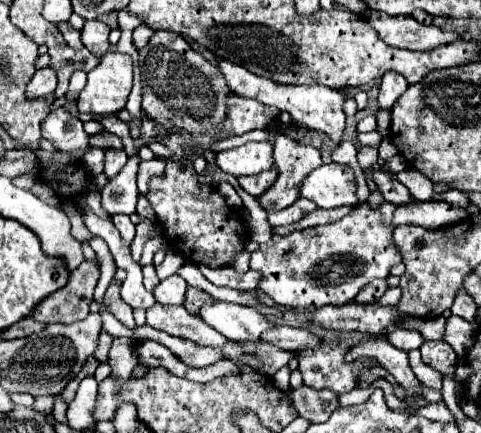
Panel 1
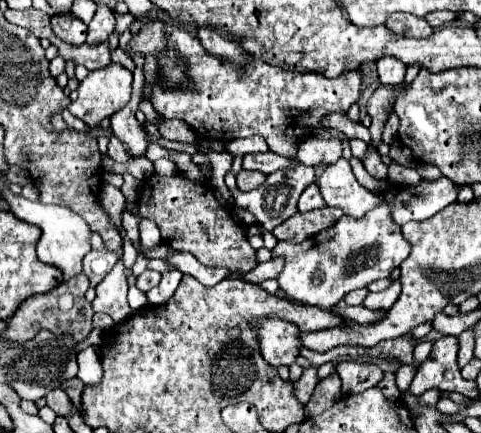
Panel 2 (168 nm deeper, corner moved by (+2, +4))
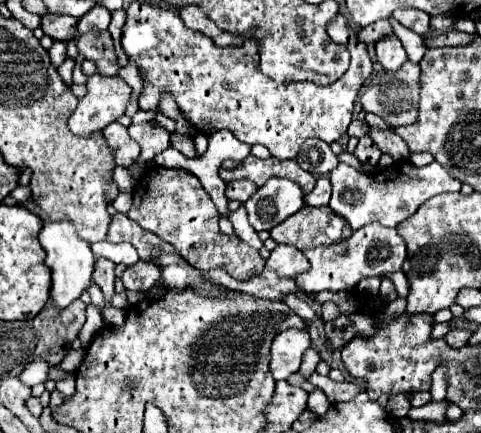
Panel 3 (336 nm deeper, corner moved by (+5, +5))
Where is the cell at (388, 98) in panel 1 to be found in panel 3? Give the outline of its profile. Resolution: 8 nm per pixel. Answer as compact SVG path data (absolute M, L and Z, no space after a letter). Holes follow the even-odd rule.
M388 35L380 41L376 41L376 55L378 55L378 63L386 69L386 71L394 71L400 69L404 61L408 61L406 51L400 43L400 39L396 35Z

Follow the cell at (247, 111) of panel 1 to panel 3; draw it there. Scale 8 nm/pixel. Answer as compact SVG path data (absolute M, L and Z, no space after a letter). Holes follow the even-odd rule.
M132 1L126 9L122 47L128 59L146 71L140 109L158 107L160 93L168 91L194 129L206 137L214 131L228 129L242 143L260 143L268 147L272 157L296 159L300 145L308 137L334 143L346 133L358 91L372 73L372 59L366 51L366 43L358 41L356 31L348 25L344 15L334 17L326 31L332 41L346 45L352 55L348 71L326 87L302 81L280 85L260 71L256 39L244 41L242 47L222 49L212 45L202 33L186 29L176 11L140 1Z

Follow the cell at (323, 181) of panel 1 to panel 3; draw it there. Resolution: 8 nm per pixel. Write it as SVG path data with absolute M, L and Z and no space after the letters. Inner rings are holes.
M398 161L398 163L390 165L388 169L378 171L374 175L360 173L354 167L340 163L330 173L330 181L332 181L330 207L334 213L340 213L354 231L372 221L378 221L384 227L396 227L404 219L414 215L418 211L418 207L424 201L428 201L430 197L444 193L444 191L460 191L460 187L462 187L462 183L452 179L446 173L446 169L436 161L432 161L430 165L424 165L424 167L416 167L410 161Z

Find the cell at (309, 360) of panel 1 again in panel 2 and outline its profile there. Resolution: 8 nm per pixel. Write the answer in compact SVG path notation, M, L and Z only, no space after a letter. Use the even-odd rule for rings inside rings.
M305 368L299 382L295 382L295 396L301 404L305 404L313 392L313 386L317 384L317 368Z

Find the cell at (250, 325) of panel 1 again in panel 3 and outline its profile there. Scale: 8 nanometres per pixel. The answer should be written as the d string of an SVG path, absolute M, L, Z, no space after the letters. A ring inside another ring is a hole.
M288 329L274 337L270 373L278 379L288 379L300 369L304 353L310 349L310 335L304 329Z

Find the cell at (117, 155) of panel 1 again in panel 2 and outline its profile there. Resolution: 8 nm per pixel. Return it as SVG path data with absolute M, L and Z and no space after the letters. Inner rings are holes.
M115 136L109 138L107 154L109 154L109 158L115 160L115 162L127 162L127 150L123 150L123 144L121 144Z

